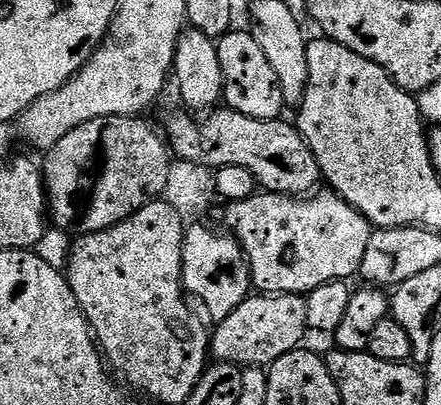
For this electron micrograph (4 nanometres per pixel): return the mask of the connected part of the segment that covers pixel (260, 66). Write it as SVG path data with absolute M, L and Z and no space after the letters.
M230 31L217 41L219 51L219 67L223 67L223 98L228 108L239 111L239 115L247 115L247 119L260 121L276 121L286 112L287 106L283 99L283 87L279 87L279 79L267 54L259 47L252 32L237 33Z

